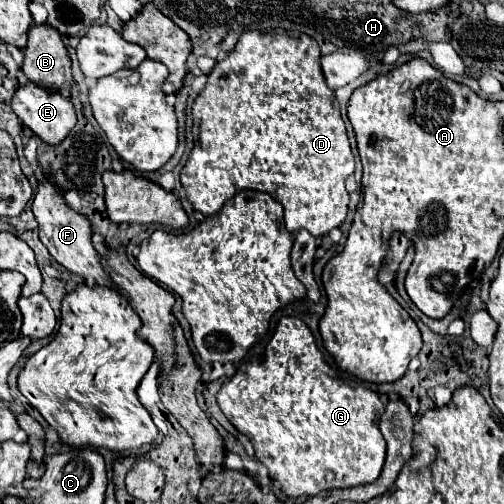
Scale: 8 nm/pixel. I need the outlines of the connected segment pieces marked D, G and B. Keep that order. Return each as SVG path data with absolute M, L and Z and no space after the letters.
M274 30L274 32L244 32L238 40L238 44L234 46L234 50L216 62L216 66L212 68L212 72L208 74L208 82L204 86L204 90L196 96L194 106L192 106L192 116L200 120L198 128L198 142L194 146L194 152L190 152L188 162L182 168L180 174L180 182L182 188L186 190L186 198L190 200L190 204L200 210L202 214L210 216L214 212L218 212L224 202L228 202L236 192L250 188L250 190L260 190L260 192L268 192L274 198L278 198L278 202L284 206L284 222L286 228L294 234L296 230L308 230L312 236L324 236L328 234L332 228L340 226L346 220L346 212L348 212L348 202L350 202L350 194L344 186L346 178L350 174L354 174L354 154L350 148L350 140L346 134L346 126L344 120L340 116L340 108L338 108L338 100L334 96L334 92L326 86L324 82L324 74L320 70L320 48L316 44L316 40L312 40L308 34L296 32L296 30Z
M284 316L264 352L242 362L238 372L220 388L216 398L226 418L252 440L256 458L266 464L270 478L278 480L280 488L290 498L316 496L318 492L332 488L370 484L382 472L388 446L378 428L384 414L380 396L374 390L364 388L360 382L342 378L342 374L328 366L310 328L300 318Z
M48 24L32 26L24 48L22 72L30 82L48 90L66 92L72 86L70 56L58 30Z

